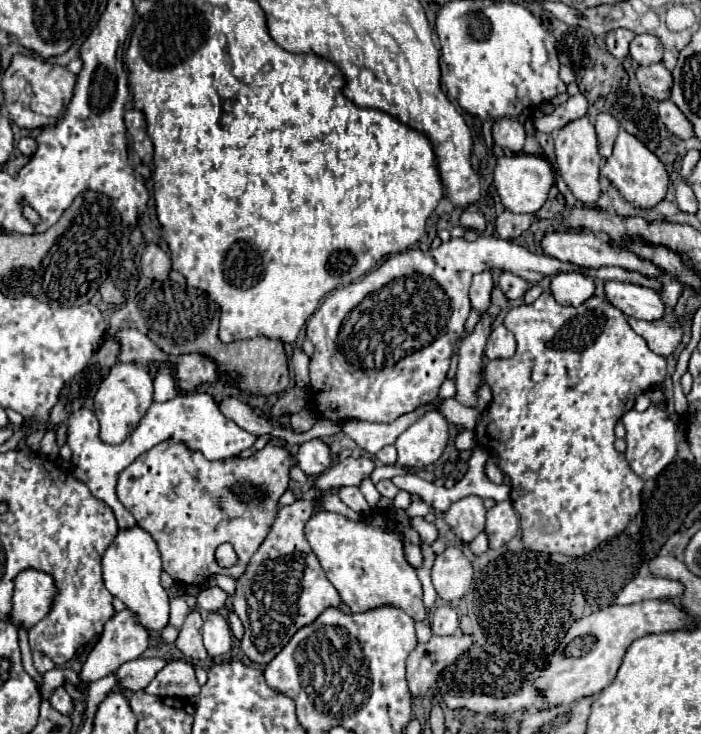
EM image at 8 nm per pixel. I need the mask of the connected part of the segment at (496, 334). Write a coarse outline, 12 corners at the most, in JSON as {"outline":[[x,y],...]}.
{"outline":[[498,324],[486,344],[486,358],[512,358],[514,334]]}

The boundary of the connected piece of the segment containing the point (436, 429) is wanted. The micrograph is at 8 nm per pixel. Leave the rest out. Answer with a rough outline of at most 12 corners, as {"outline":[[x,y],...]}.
{"outline":[[426,412],[394,442],[398,464],[422,470],[442,456],[446,418]]}

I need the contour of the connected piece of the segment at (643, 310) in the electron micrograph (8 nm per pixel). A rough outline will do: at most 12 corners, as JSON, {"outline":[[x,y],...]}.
{"outline":[[610,280],[606,300],[626,316],[658,320],[660,294],[652,288]]}

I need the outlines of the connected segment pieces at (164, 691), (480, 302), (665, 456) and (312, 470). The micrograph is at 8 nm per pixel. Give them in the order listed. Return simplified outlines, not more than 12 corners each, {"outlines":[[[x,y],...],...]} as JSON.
{"outlines":[[[172,660],[146,692],[192,698],[200,694],[194,668]],[[490,272],[474,276],[470,302],[478,314],[488,310],[494,280]],[[648,392],[644,412],[622,416],[624,456],[644,480],[676,456],[676,426],[660,408],[664,392]],[[322,440],[298,448],[298,466],[308,476],[328,470],[332,452]]]}

